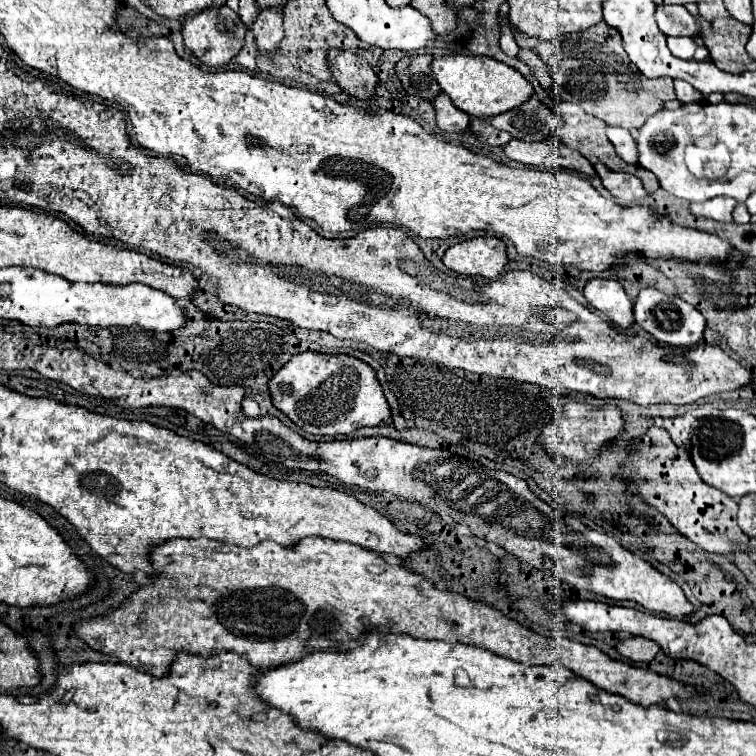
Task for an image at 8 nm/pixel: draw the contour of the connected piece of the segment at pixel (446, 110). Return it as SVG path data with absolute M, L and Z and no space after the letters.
M441 92L435 98L435 110L437 110L437 126L443 132L469 132L469 114L455 108L447 94Z

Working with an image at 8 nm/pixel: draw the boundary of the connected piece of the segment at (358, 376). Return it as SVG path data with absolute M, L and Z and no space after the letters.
M295 354L269 382L273 404L299 428L315 436L351 434L363 426L381 426L389 420L389 404L375 370L347 354Z

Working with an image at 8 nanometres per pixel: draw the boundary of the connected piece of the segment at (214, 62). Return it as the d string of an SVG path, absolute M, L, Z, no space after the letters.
M219 6L219 8L205 8L205 10L185 18L181 34L183 34L185 46L205 66L223 66L231 58L235 58L239 54L239 50L243 48L247 28L245 28L245 24L243 24L243 20L239 18L237 12L233 12L229 6Z

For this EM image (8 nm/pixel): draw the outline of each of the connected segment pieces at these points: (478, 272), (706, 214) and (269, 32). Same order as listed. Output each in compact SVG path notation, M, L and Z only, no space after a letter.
M475 236L457 242L443 256L443 264L463 276L497 278L507 262L505 242L495 236Z
M711 198L707 202L701 204L691 204L691 212L695 216L701 218L711 218L711 220L719 220L719 222L733 222L733 208L737 206L737 202L733 198Z
M261 12L251 30L261 54L275 52L283 40L283 16L279 12Z

